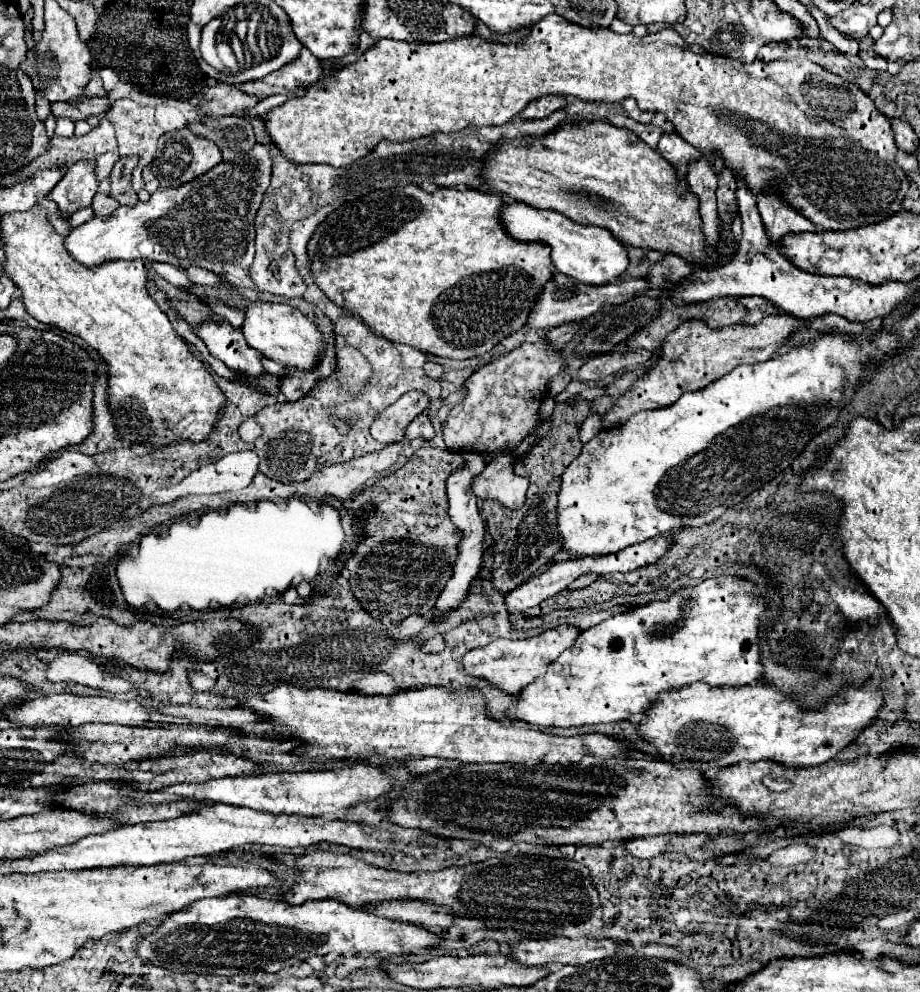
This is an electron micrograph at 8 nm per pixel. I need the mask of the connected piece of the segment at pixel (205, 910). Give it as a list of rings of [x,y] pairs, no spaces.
[[[235,894],[223,898],[201,898],[189,904],[183,910],[169,914],[159,928],[151,934],[137,940],[135,952],[145,962],[171,970],[171,972],[195,972],[195,974],[217,974],[217,976],[233,976],[243,972],[279,972],[289,968],[289,964],[299,964],[307,960],[307,956],[325,956],[329,952],[347,956],[353,952],[369,952],[381,956],[403,956],[413,948],[433,948],[441,938],[431,932],[397,920],[377,918],[375,914],[347,908],[335,900],[307,900],[299,906],[291,906],[273,898],[259,898],[251,894]]]

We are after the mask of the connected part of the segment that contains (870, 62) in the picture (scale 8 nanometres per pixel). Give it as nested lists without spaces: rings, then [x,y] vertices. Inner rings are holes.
[[[859,54],[861,60],[867,64],[867,68],[873,68],[873,70],[887,70],[887,60],[881,58],[881,56],[873,56],[873,54]]]

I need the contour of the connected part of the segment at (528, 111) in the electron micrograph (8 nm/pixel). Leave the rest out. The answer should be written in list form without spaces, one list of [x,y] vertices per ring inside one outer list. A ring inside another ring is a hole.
[[[545,96],[545,100],[535,100],[531,102],[521,114],[521,120],[539,120],[539,118],[547,118],[549,114],[553,114],[555,110],[565,108],[565,98],[563,96]]]

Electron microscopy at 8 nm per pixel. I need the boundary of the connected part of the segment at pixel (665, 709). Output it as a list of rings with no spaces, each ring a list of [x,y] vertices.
[[[875,676],[863,688],[843,688],[839,696],[831,698],[819,712],[805,712],[791,702],[791,696],[767,686],[737,686],[737,688],[707,688],[707,684],[689,684],[679,690],[661,692],[655,702],[643,712],[643,718],[637,726],[639,736],[657,748],[657,756],[661,760],[671,762],[675,768],[695,768],[701,774],[713,768],[733,766],[741,760],[759,762],[771,760],[783,764],[787,768],[807,768],[819,766],[831,758],[835,758],[845,746],[849,746],[863,728],[875,722],[875,716],[881,706],[879,692],[879,676]]]

